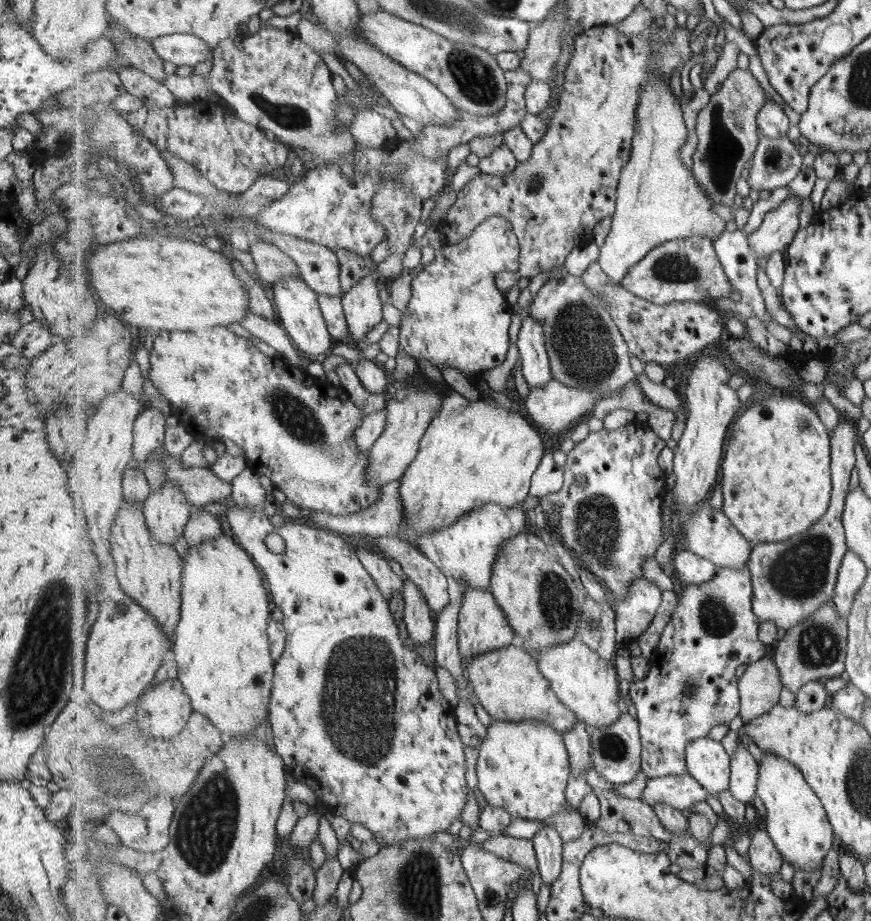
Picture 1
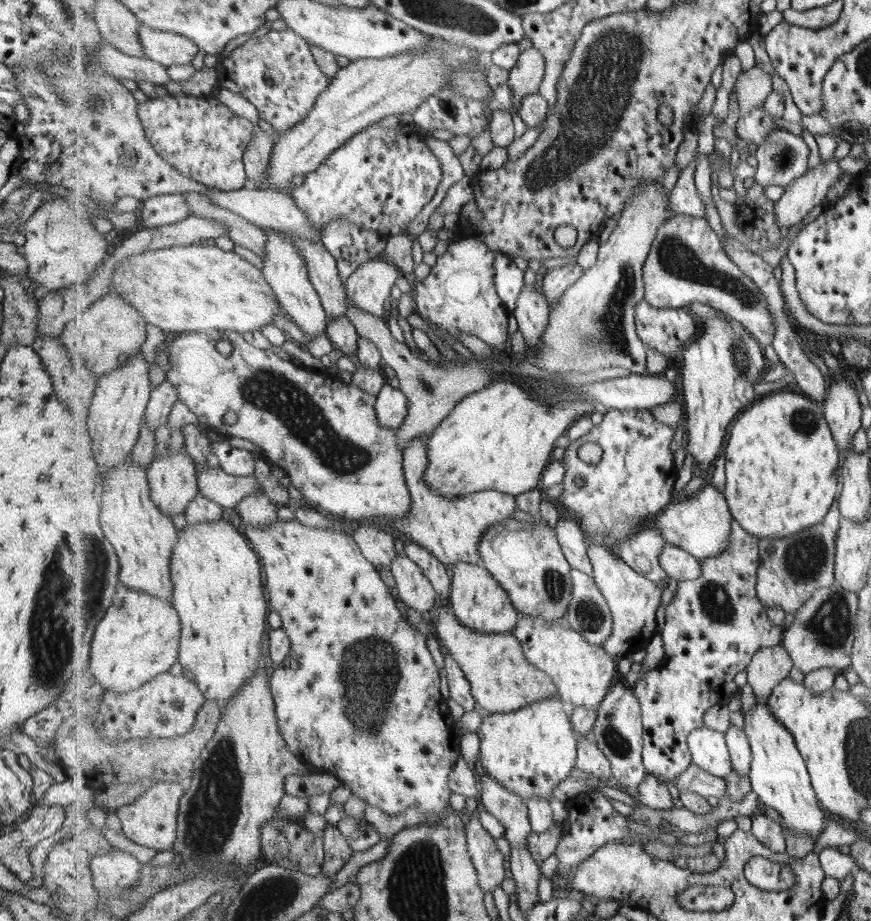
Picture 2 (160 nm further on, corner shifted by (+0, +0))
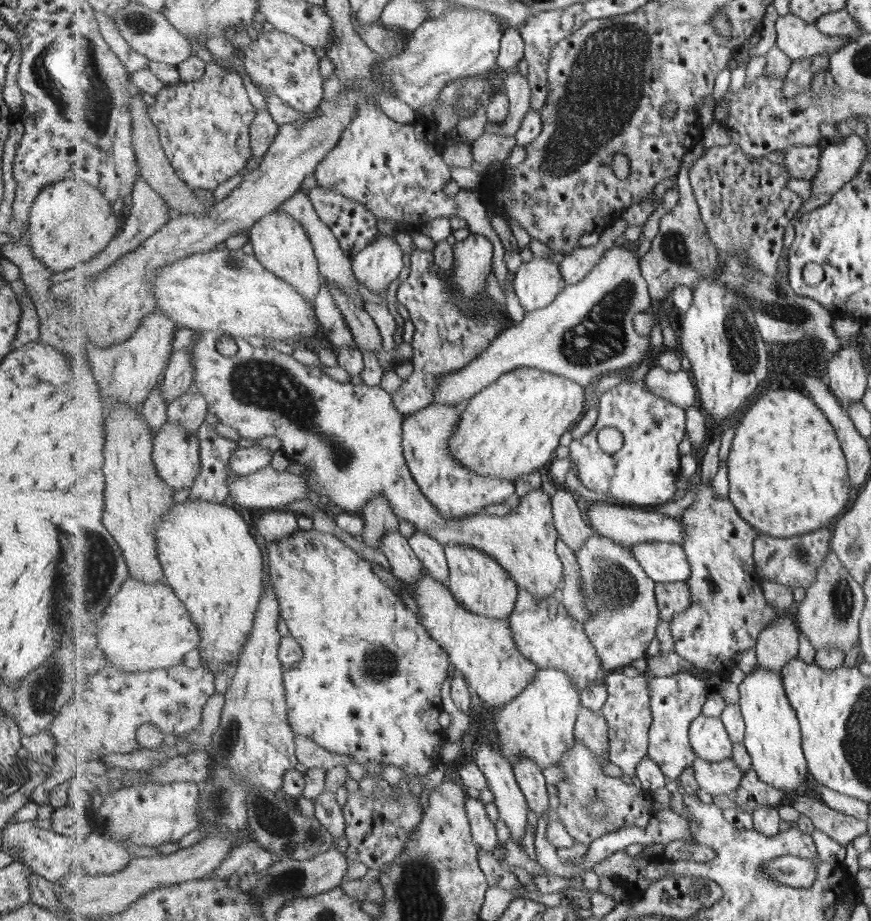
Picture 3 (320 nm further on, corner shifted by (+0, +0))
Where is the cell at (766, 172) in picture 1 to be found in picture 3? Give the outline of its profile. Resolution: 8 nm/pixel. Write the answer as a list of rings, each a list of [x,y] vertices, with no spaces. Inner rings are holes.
[[[813,145],[784,148],[780,165],[786,168],[790,178],[811,181],[819,172],[823,147],[824,145]]]

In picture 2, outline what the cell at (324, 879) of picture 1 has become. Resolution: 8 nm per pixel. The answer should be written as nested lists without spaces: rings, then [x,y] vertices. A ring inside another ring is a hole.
[[[327,824],[324,829],[324,852],[325,863],[321,874],[335,878],[335,875],[351,860],[353,848],[341,834],[341,829],[337,825]]]

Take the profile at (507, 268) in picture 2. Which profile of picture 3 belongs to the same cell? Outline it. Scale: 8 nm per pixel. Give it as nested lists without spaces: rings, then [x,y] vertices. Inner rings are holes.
[[[377,99],[360,102],[353,117],[352,124],[344,130],[341,140],[336,144],[332,153],[317,167],[315,178],[317,186],[323,189],[335,189],[347,198],[363,203],[377,218],[393,219],[401,224],[401,230],[415,230],[423,228],[425,224],[439,218],[460,216],[469,223],[470,232],[485,235],[494,244],[493,272],[499,286],[511,283],[514,286],[515,273],[511,273],[505,266],[505,245],[500,234],[493,228],[491,219],[487,215],[487,205],[483,194],[479,190],[460,188],[454,197],[445,194],[445,186],[453,180],[452,168],[443,162],[442,140],[437,136],[437,125],[426,118],[417,117],[411,124],[401,124],[383,112]]]

